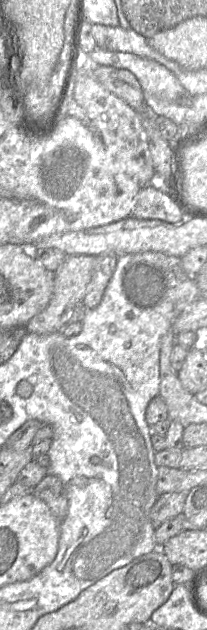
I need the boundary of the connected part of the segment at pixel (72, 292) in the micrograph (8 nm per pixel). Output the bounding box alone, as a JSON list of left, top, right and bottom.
[26,256,96,334]

